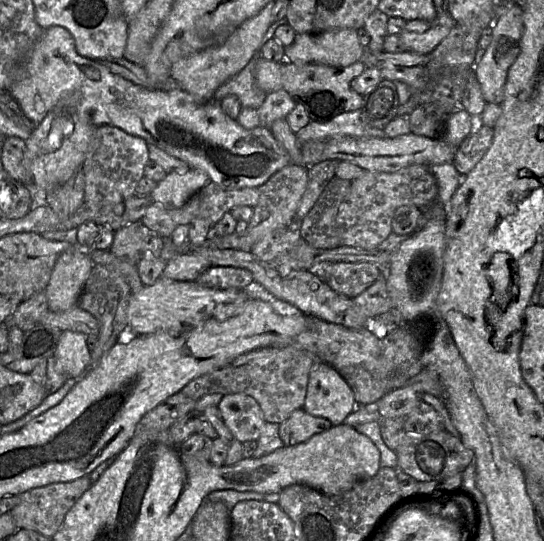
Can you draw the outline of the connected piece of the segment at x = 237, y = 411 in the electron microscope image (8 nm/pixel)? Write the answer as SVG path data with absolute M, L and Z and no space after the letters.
M242 393L227 394L222 396L218 410L237 441L258 440L266 421L254 398Z

